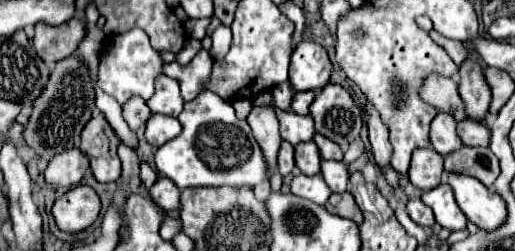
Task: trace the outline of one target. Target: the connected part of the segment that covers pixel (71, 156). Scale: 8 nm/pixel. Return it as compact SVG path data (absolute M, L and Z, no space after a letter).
M70 149L54 155L44 171L46 183L56 187L76 187L88 169L88 159L80 149Z

